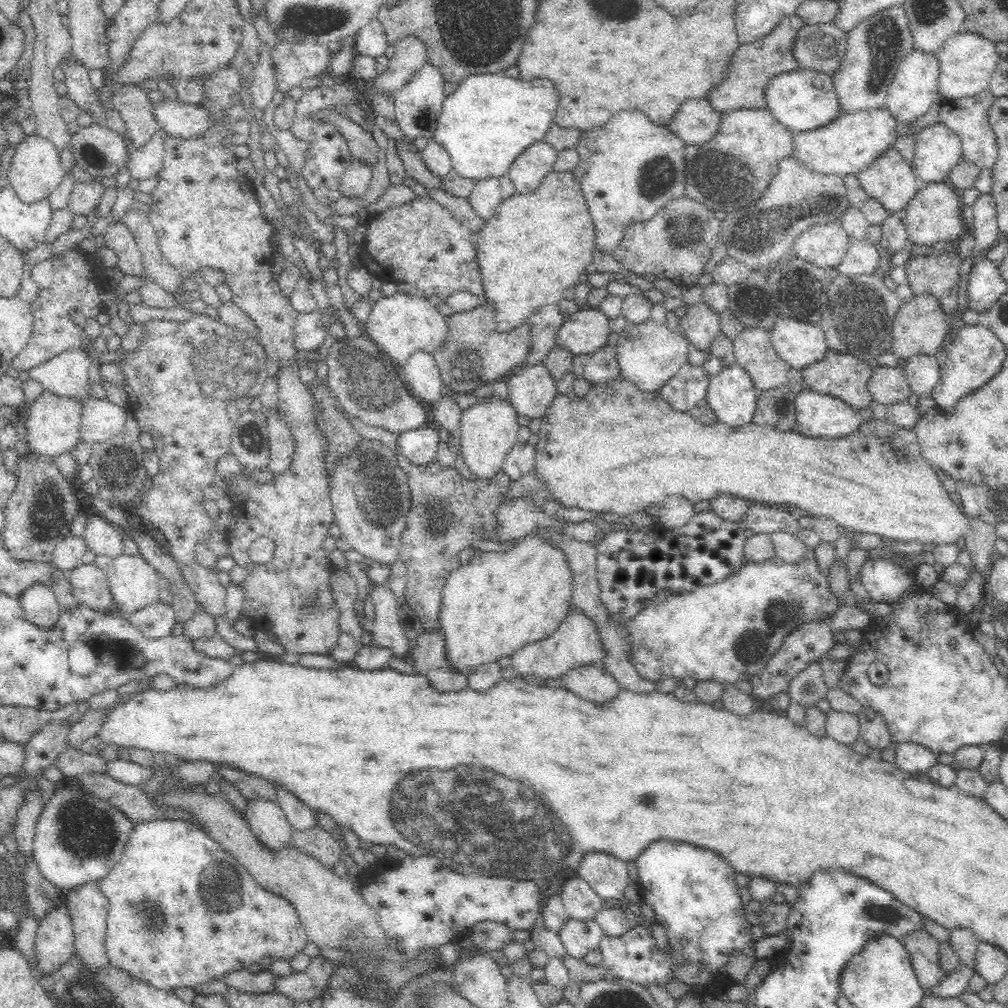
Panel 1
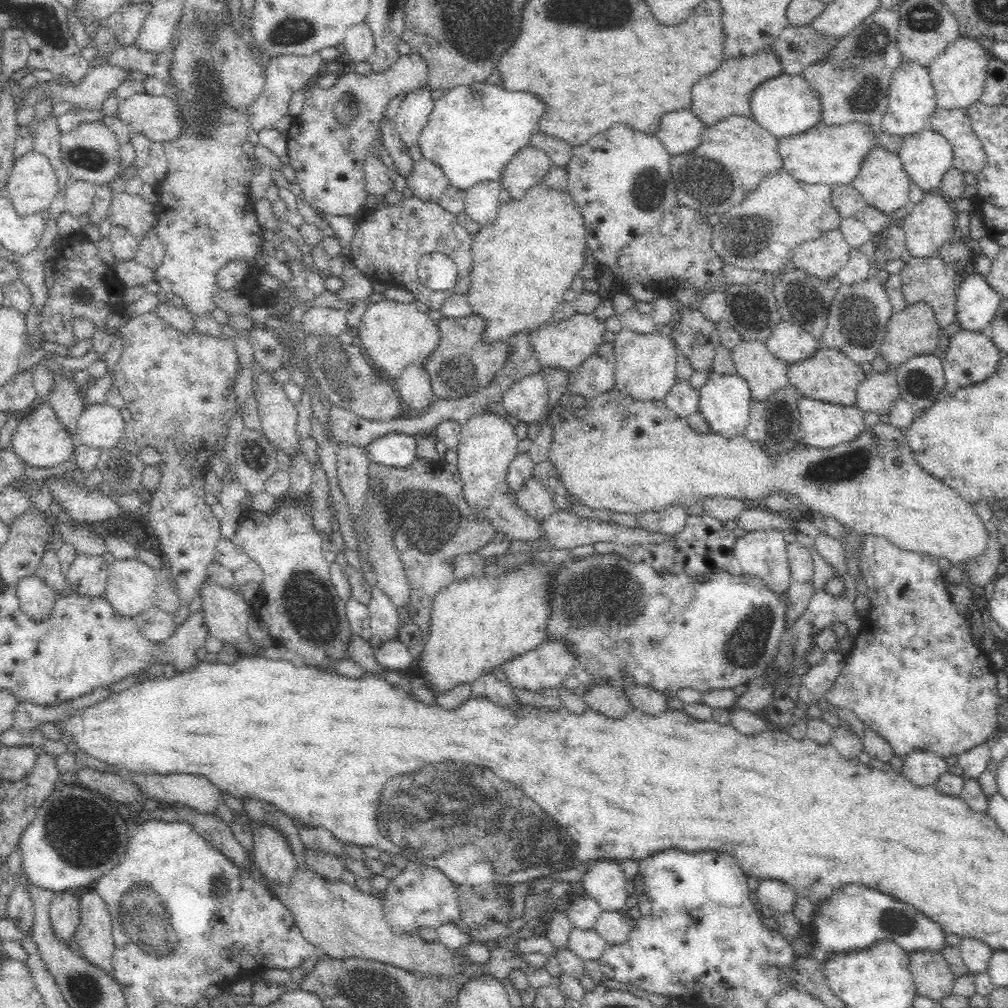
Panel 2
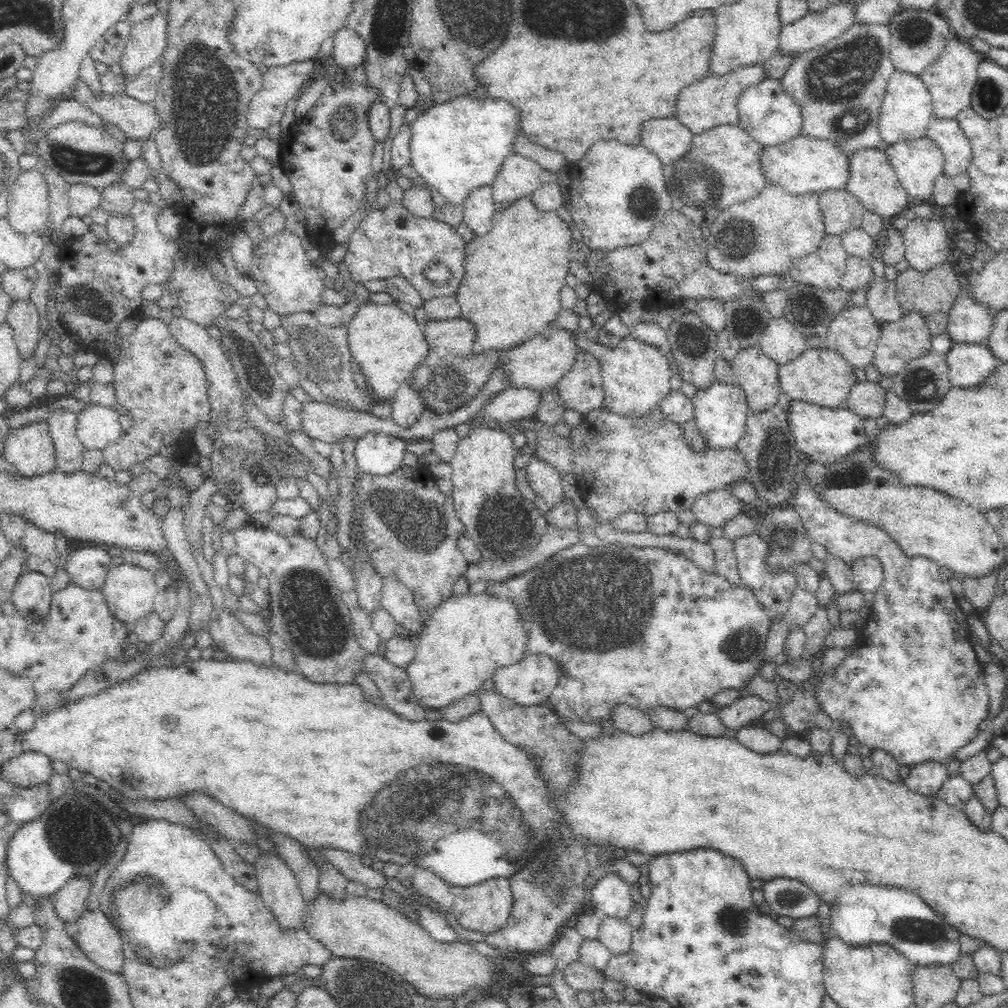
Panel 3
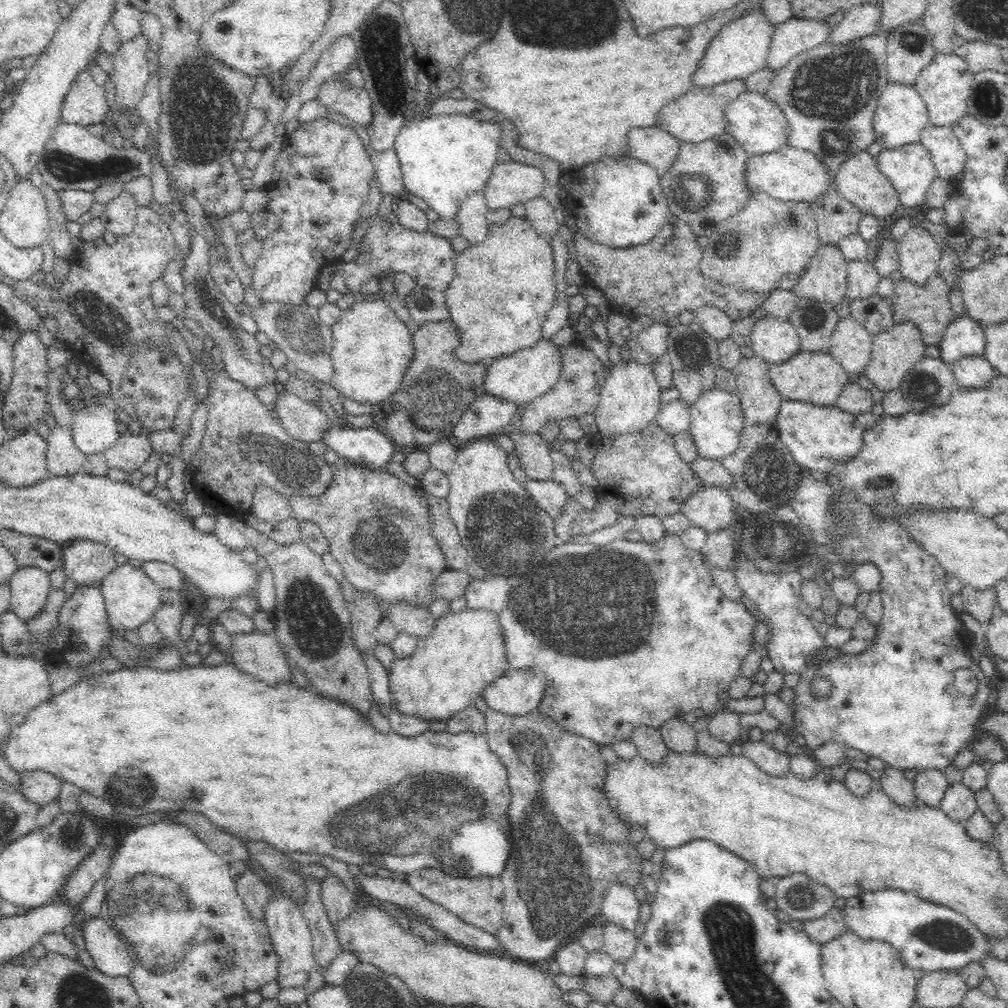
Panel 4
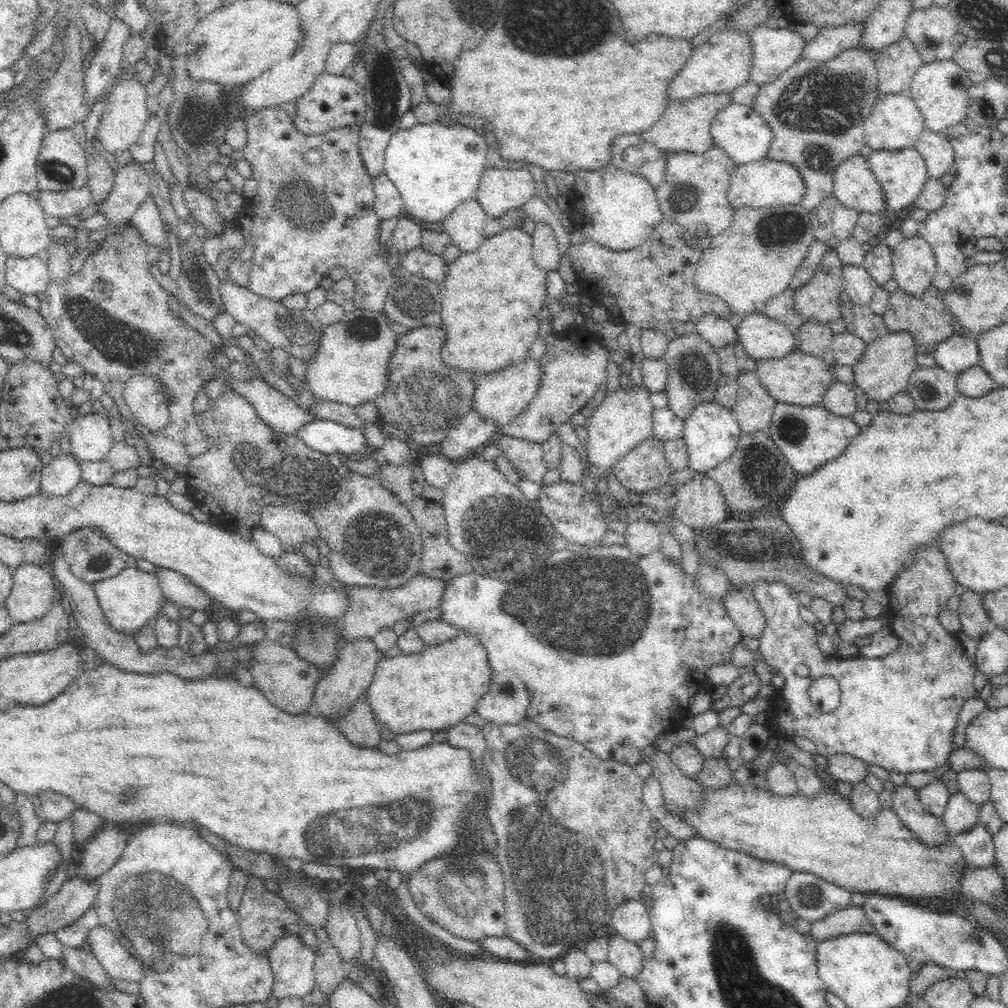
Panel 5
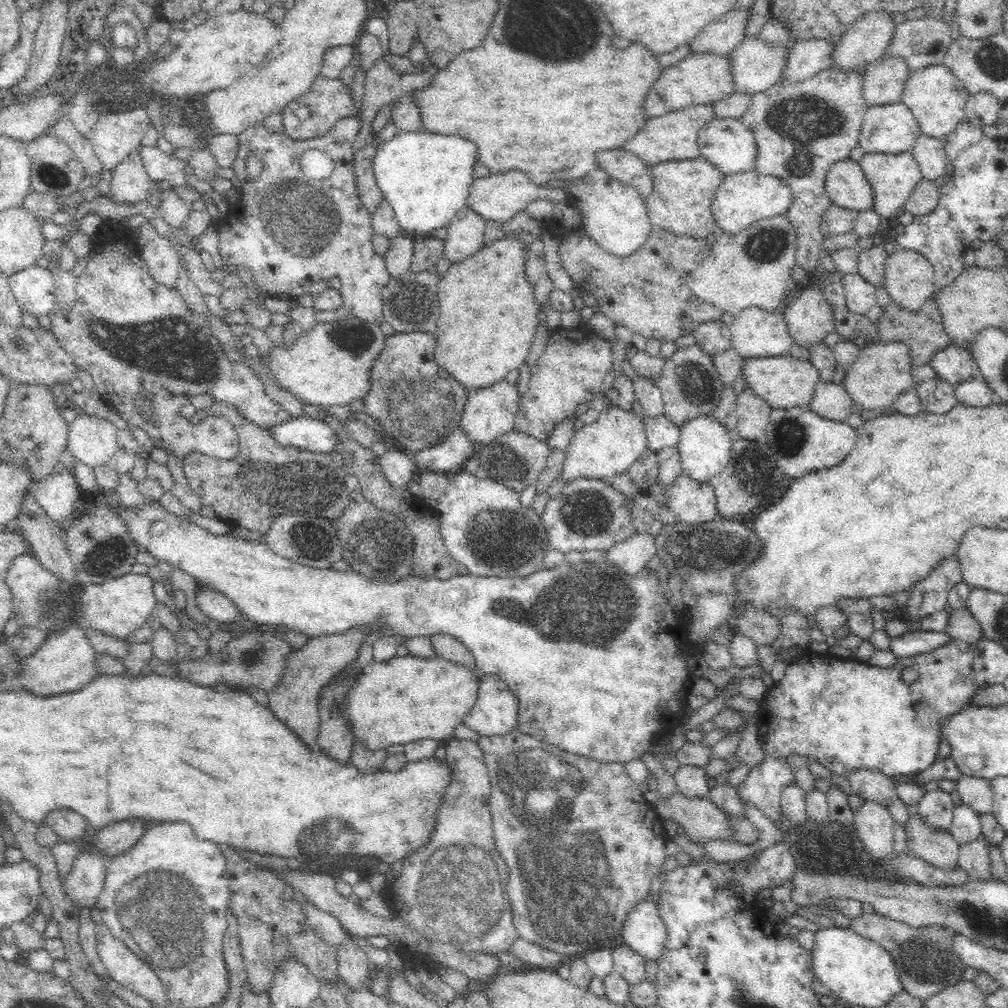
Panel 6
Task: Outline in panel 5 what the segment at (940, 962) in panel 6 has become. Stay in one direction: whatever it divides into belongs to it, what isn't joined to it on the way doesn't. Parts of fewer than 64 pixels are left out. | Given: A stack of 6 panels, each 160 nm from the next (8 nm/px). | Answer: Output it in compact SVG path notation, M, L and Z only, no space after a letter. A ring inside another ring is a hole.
M853 904L832 911L822 920L804 925L804 928L817 942L856 931L870 932L868 921L864 920L864 914L860 912L860 907Z

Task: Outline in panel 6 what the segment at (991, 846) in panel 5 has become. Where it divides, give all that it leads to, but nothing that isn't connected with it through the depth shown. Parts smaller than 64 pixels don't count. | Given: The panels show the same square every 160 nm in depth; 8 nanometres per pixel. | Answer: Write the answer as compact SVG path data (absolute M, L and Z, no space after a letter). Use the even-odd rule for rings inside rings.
M982 833L978 834L974 840L958 844L957 864L973 876L987 880L990 872L988 846L990 842Z

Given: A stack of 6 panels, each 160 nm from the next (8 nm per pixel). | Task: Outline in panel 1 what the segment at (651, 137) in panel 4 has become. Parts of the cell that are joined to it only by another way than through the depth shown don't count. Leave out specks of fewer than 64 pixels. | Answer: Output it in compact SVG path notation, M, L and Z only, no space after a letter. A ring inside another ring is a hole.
M708 96L692 97L683 102L669 125L688 145L706 142L720 130L723 114Z

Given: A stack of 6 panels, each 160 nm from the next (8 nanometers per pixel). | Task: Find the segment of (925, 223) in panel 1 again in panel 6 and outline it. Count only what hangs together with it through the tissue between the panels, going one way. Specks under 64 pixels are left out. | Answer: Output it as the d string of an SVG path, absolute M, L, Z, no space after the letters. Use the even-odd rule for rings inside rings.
M898 247L886 260L885 288L892 300L918 310L936 290L933 265L916 250Z

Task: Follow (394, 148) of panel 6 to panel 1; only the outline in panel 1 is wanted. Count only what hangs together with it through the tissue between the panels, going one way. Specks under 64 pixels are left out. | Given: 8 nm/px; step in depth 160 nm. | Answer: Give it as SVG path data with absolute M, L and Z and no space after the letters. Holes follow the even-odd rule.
M504 71L471 74L445 98L433 137L449 150L453 168L462 176L474 180L499 178L532 142L544 140L559 104L555 79L512 78Z

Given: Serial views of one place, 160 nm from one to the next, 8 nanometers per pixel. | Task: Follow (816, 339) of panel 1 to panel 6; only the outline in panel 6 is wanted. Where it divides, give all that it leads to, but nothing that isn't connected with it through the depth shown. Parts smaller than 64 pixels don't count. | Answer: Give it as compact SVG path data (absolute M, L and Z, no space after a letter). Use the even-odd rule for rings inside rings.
M758 307L744 309L729 326L731 346L746 359L786 355L793 339L782 315Z

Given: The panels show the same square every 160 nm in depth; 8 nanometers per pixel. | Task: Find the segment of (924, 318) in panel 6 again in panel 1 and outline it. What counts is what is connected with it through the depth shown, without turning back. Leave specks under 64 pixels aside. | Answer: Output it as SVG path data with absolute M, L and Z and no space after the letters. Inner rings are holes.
M959 250L932 256L906 257L905 269L916 294L936 295L945 311L957 305L958 281L962 260Z

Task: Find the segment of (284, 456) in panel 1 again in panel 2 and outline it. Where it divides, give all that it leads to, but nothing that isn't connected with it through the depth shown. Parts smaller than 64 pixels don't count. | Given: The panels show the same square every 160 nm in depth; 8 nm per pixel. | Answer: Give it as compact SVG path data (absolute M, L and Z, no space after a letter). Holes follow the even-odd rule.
M252 362L251 370L252 379L257 379L257 384L254 384L256 389L256 399L259 401L259 418L261 421L261 428L266 438L269 438L273 445L286 456L292 456L298 452L300 448L300 437L296 433L296 418L297 411L295 404L286 396L283 388L280 387L266 387L268 382L268 372L262 368L255 366Z

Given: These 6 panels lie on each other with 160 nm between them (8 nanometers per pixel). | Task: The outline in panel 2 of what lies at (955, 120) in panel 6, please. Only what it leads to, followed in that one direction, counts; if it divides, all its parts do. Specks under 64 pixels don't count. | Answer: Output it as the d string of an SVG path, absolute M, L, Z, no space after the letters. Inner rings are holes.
M960 36L945 47L929 64L937 94L937 108L969 107L979 101L987 85L987 64L992 53L985 43L973 37Z

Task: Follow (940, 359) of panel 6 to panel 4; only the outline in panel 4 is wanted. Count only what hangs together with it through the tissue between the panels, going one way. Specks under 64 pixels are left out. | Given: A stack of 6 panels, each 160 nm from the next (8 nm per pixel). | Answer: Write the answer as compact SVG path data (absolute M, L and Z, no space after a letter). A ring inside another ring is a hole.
M964 310L962 316L956 316L946 328L938 347L941 357L947 364L960 358L962 354L983 354L985 352L986 326L974 319Z

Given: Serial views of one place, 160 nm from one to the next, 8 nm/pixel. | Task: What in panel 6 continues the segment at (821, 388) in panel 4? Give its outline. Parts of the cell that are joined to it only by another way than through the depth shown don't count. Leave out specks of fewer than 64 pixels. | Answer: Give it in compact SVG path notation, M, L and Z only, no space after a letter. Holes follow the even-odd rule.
M790 353L773 357L764 356L746 359L743 372L747 384L752 387L756 394L764 398L771 408L807 408L815 396L816 385L821 381L821 371L812 364L812 361L794 358Z

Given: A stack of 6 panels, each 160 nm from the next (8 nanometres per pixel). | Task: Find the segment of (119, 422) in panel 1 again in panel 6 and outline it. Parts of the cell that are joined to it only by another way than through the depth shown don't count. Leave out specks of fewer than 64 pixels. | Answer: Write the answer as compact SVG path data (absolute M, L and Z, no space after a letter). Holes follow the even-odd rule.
M80 412L70 423L67 450L84 464L106 465L117 449L120 447L116 442L116 426L110 421Z

